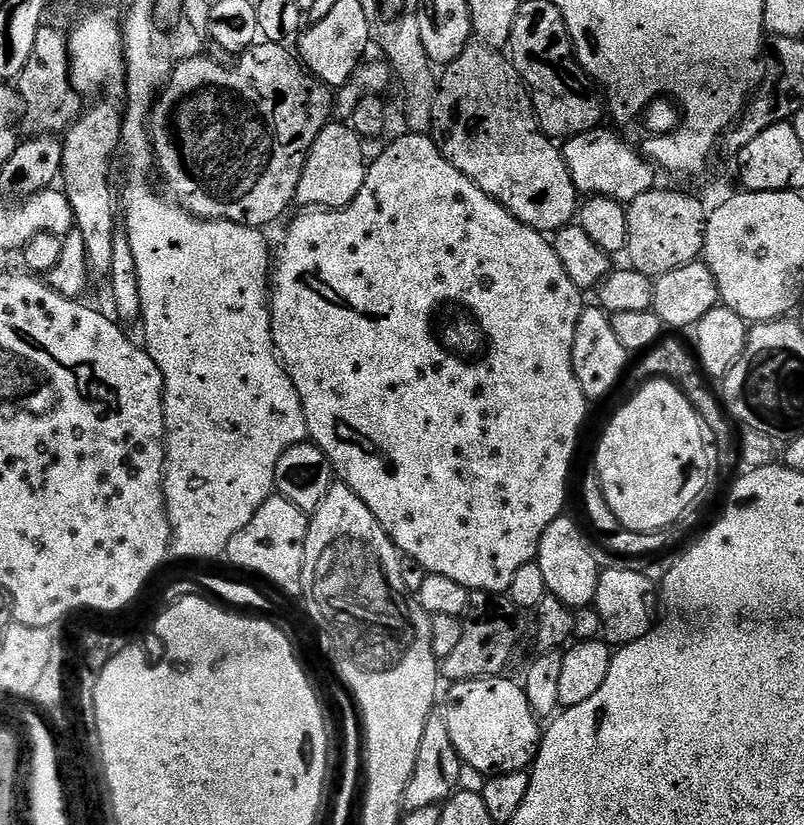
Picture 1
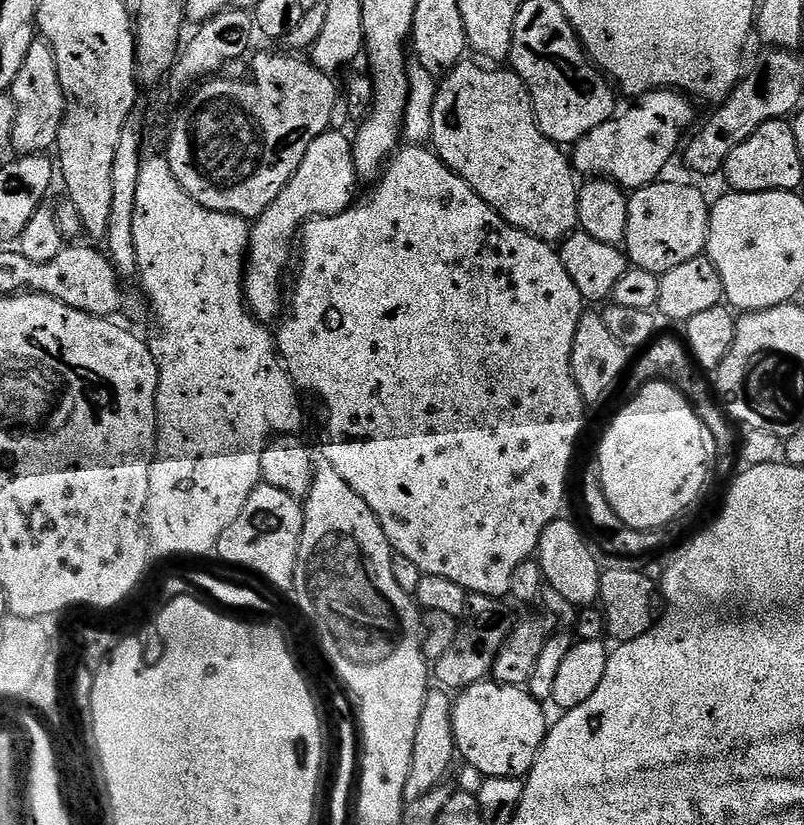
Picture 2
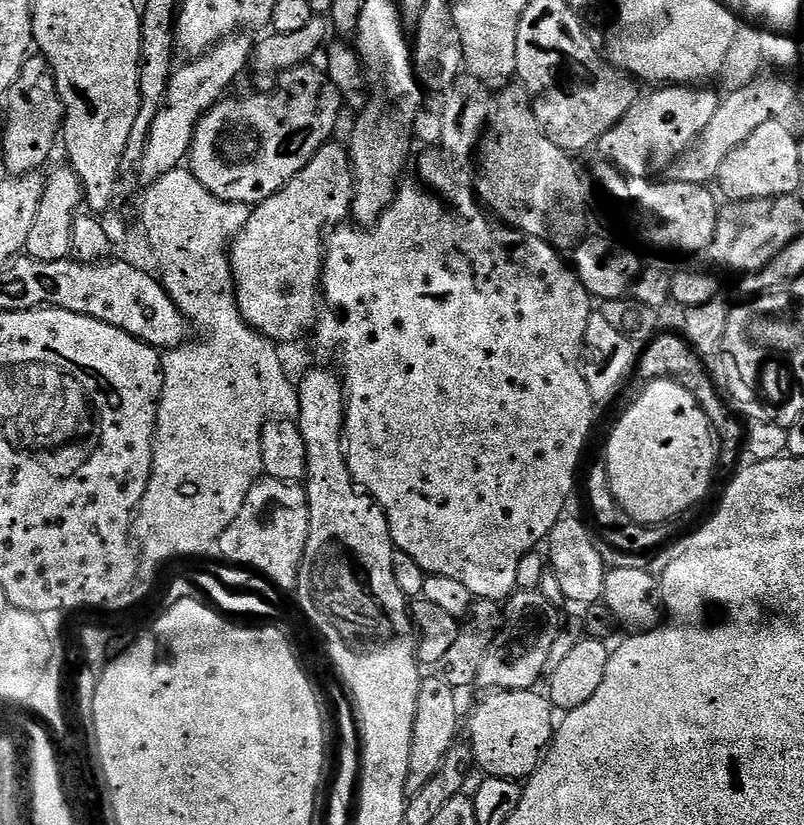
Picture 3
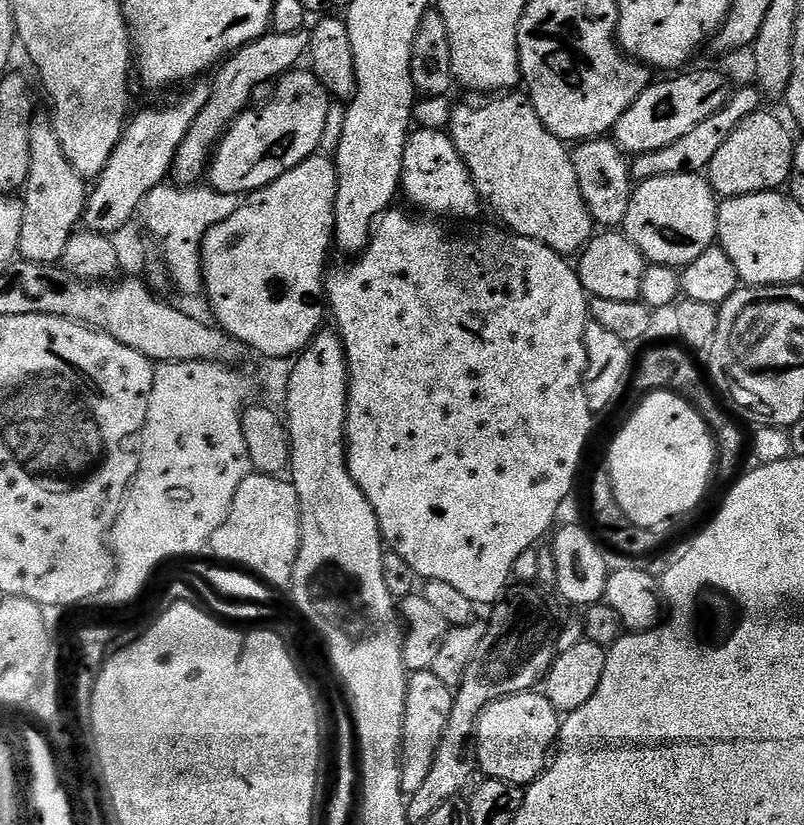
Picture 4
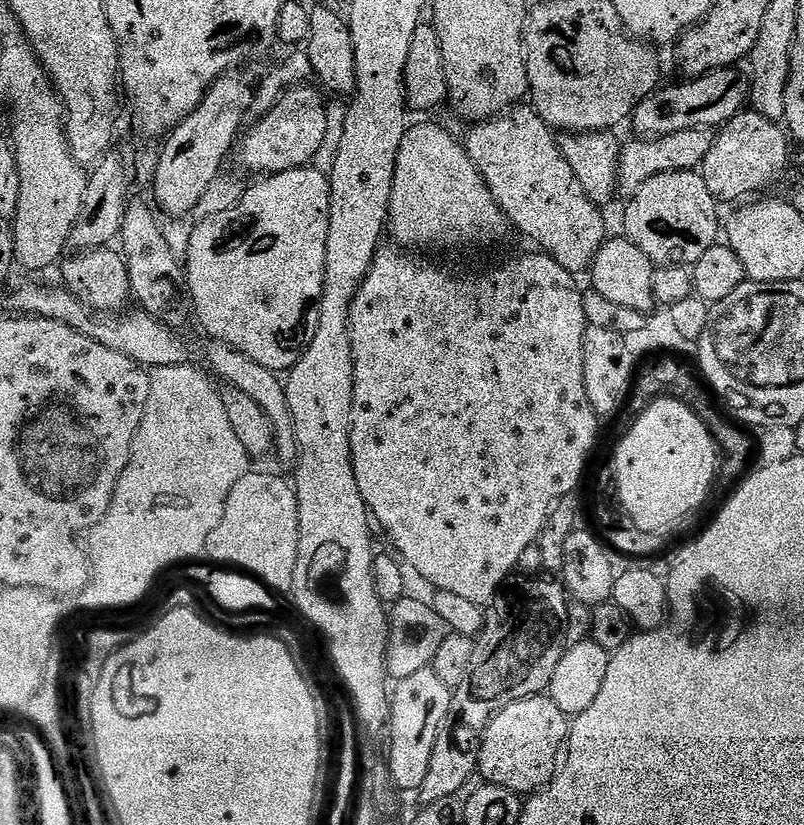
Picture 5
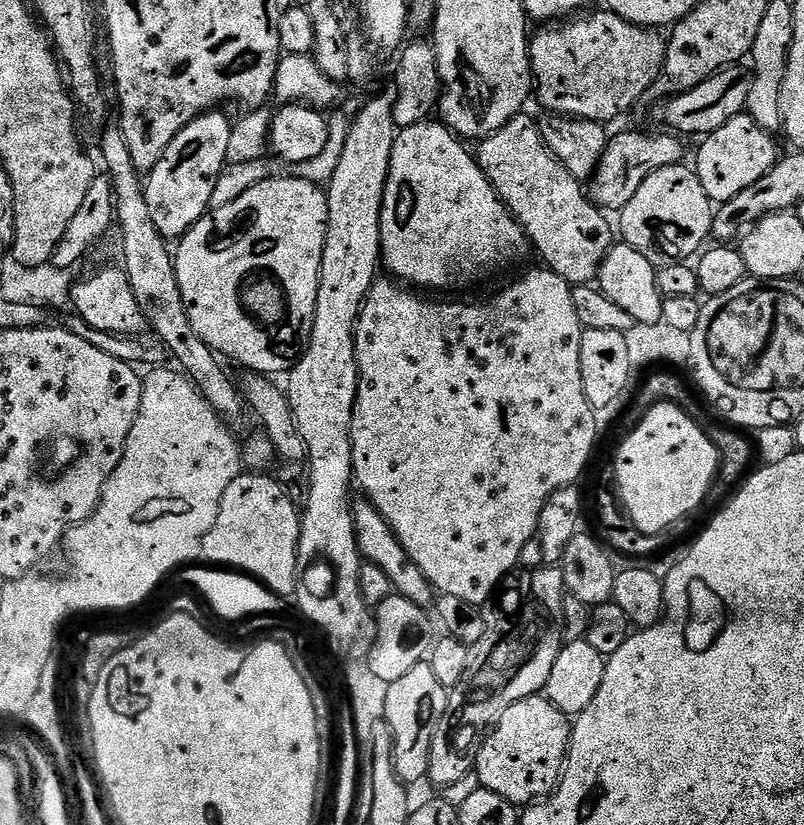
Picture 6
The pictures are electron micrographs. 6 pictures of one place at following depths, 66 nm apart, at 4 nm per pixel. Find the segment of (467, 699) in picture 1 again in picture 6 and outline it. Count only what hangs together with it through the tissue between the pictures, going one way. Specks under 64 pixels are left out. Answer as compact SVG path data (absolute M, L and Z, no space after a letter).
M537 694L522 702L514 702L514 706L510 706L510 710L502 714L502 718L496 721L488 734L480 753L475 753L474 756L474 773L480 779L481 788L488 788L494 794L502 794L502 798L517 806L531 806L556 791L568 759L568 746L572 742L572 724L569 717L559 712L548 701L547 695Z

